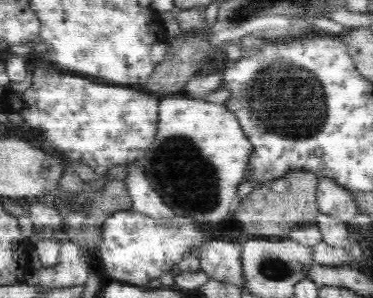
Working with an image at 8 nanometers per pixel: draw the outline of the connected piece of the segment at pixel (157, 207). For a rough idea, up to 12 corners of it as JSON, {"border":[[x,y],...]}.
{"border":[[129,165],[124,180],[131,209],[153,219],[176,213],[149,184]]}

